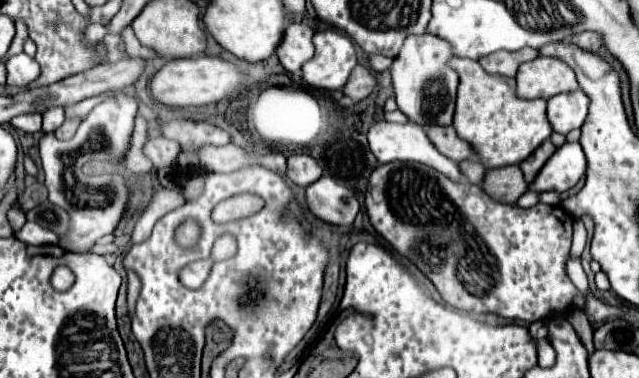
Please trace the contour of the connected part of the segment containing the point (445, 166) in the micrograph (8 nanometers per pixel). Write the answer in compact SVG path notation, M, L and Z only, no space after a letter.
M380 120L380 122L372 122L372 126L368 128L368 146L372 150L372 154L376 156L376 160L380 164L386 164L386 162L394 162L394 160L408 160L408 162L422 162L422 164L428 164L440 172L444 172L448 178L452 180L462 180L462 172L458 168L458 164L450 158L446 158L444 154L440 154L434 144L428 140L428 136L424 134L424 130L416 124L394 124L394 122L386 122L386 120Z

